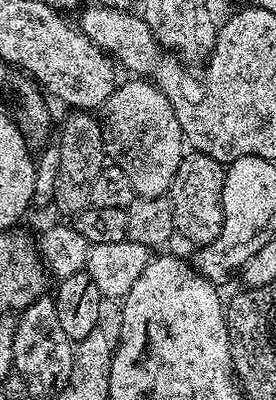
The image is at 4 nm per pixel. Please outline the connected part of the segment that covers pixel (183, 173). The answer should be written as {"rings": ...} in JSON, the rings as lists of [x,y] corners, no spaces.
{"rings":[[[195,151],[185,152],[178,163],[178,171],[174,175],[170,190],[170,200],[174,207],[174,227],[176,233],[184,236],[192,247],[213,243],[222,231],[225,168],[225,162],[215,161],[210,159],[210,155]]]}

